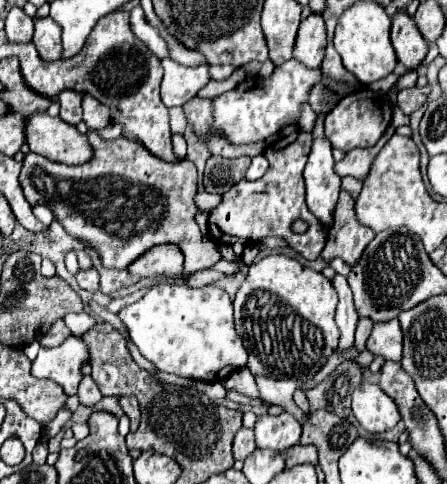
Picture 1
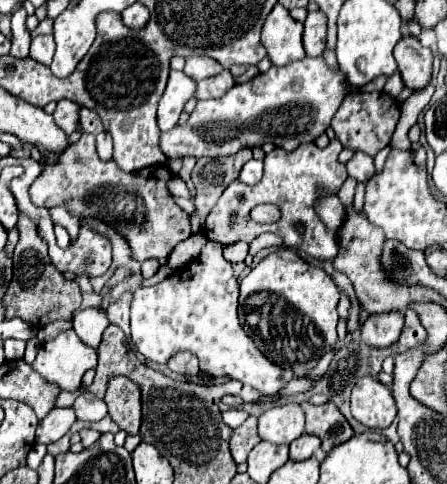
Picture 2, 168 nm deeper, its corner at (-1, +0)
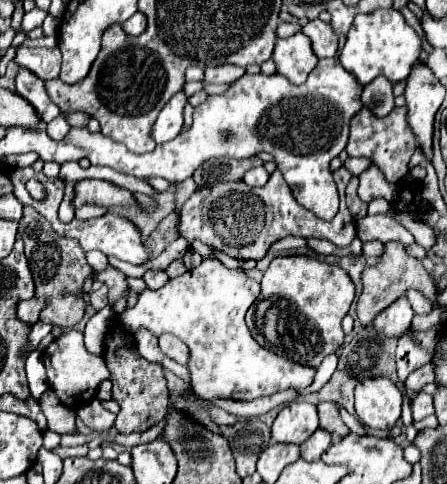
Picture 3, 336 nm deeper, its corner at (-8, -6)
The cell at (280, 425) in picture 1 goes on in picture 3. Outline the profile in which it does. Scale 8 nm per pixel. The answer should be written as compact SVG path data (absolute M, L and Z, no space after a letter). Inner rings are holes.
M292 402L276 416L272 424L274 442L300 446L318 428L316 406L308 402Z

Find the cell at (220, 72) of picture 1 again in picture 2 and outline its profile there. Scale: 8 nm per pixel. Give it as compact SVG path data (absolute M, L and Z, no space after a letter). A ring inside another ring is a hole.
M223 70L219 72L217 76L211 76L211 78L205 78L197 84L197 92L195 96L199 100L205 100L205 98L219 98L223 96L231 86L233 86L233 76L229 74L229 70Z

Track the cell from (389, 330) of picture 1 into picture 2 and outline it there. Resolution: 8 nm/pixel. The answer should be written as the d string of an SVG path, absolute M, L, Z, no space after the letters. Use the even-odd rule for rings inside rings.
M371 314L361 326L361 340L373 348L391 348L403 330L403 314Z

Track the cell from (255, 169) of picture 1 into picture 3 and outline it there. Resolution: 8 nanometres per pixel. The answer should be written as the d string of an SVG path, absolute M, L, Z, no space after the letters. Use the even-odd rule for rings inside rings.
M264 166L260 168L252 168L244 174L244 182L248 182L248 186L264 186L268 182L268 172Z

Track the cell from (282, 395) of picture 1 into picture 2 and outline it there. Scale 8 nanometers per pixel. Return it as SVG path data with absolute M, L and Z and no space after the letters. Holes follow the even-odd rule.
M207 242L207 246L201 250L201 254L189 262L185 268L175 270L169 278L165 278L157 286L139 288L133 294L131 304L131 340L135 348L149 360L157 364L167 364L177 352L191 352L199 358L201 372L205 372L211 378L217 376L229 376L233 380L241 380L243 384L253 386L261 394L277 394L291 378L293 372L275 366L271 360L267 360L253 344L253 340L245 334L239 316L237 316L237 296L239 296L239 284L233 276L231 262L223 258L223 246L217 242Z

